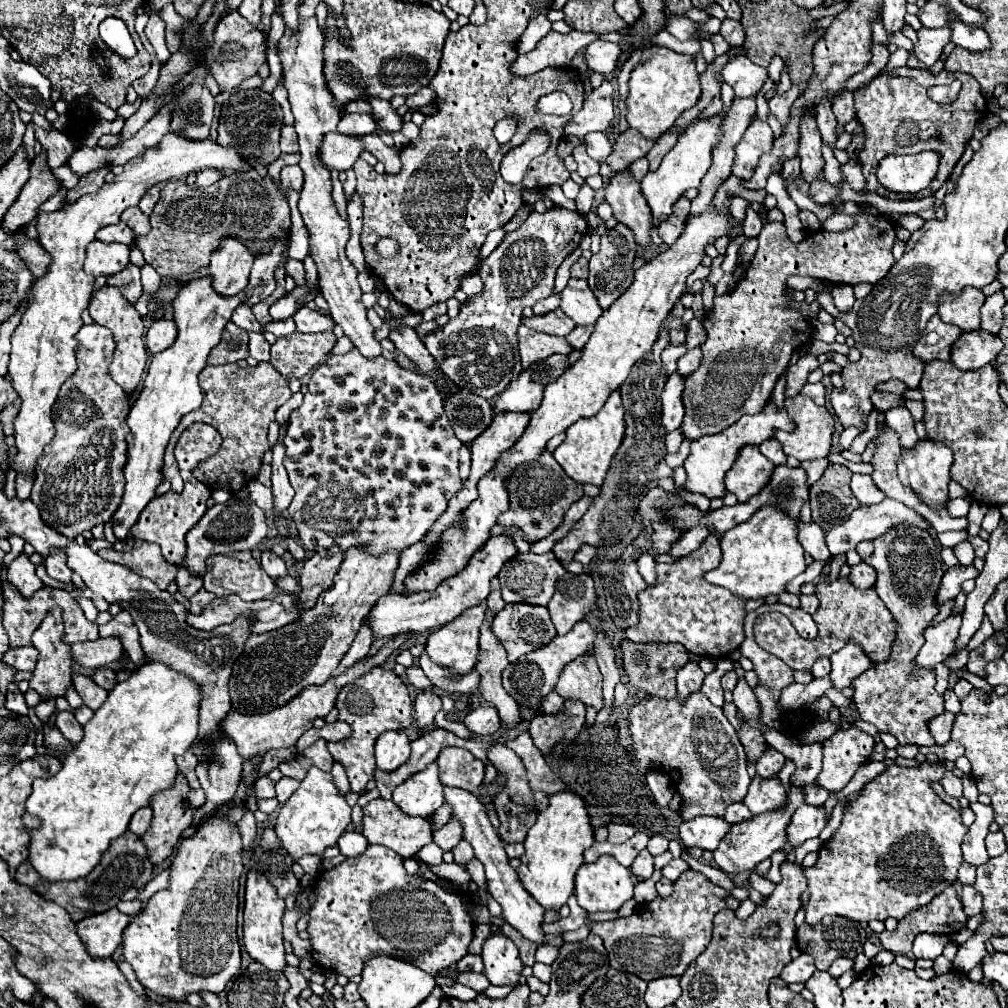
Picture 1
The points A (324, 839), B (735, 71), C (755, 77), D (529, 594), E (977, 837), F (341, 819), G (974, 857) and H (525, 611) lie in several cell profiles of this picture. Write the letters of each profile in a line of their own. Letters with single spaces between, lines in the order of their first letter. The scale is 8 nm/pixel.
A F
B C
D
E G
H

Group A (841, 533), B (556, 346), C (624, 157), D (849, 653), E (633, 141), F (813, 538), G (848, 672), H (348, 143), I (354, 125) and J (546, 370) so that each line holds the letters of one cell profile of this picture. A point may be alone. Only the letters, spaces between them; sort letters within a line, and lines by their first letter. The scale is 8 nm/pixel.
A
B
C E
D G
F
H
I
J

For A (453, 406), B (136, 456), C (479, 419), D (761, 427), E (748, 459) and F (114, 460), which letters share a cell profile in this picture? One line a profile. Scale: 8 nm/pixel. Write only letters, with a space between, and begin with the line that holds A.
A C
B
D
E
F

